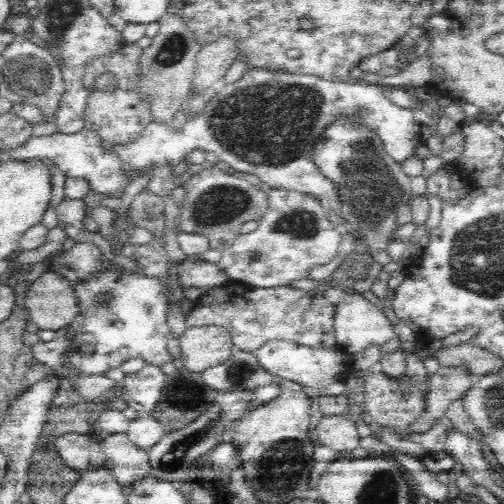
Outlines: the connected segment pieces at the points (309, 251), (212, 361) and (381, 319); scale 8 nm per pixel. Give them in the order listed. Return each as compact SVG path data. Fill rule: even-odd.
M271 189L268 194L268 200L268 210L265 212L262 218L257 220L256 230L246 235L239 234L233 240L233 243L221 252L222 257L217 264L228 274L231 282L243 283L245 285L249 285L255 288L279 288L289 285L292 286L292 282L298 282L298 280L304 279L311 279L313 269L329 264L336 256L336 252L339 250L339 244L342 235L330 223L330 220L328 219L329 213L313 196L308 196L307 194L298 193L290 190Z
M213 325L187 328L179 339L179 350L184 368L196 374L211 366L224 364L235 352L228 332Z
M360 293L346 294L337 304L337 314L334 319L337 348L343 350L350 358L362 354L364 350L371 347L381 348L396 336L395 329L386 316Z

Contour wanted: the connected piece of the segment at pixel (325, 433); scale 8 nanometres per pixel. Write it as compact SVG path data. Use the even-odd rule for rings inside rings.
M334 415L322 418L318 426L318 436L322 438L325 446L328 444L338 444L342 448L352 448L354 444L358 446L358 429L355 424L343 415Z

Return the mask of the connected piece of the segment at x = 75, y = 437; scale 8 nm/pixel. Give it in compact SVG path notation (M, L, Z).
M65 432L55 440L55 449L65 465L79 475L89 466L89 435L80 432Z

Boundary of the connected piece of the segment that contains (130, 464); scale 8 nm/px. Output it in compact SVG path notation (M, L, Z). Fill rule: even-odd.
M127 433L110 434L102 441L101 448L105 456L105 468L121 487L133 485L151 474L148 452L138 450L130 442Z

